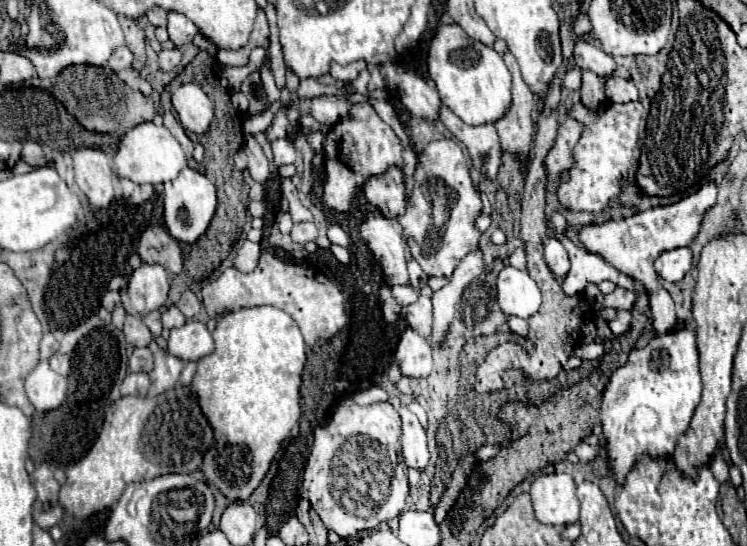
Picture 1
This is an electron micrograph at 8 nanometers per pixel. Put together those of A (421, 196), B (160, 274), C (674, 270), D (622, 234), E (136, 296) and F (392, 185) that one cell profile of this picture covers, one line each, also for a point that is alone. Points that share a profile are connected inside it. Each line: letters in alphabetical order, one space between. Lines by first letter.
A
B E
C
D
F

